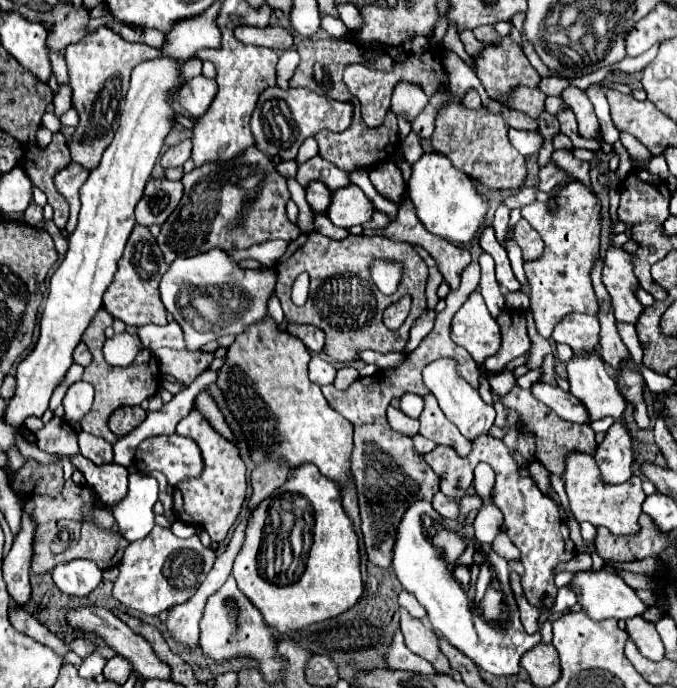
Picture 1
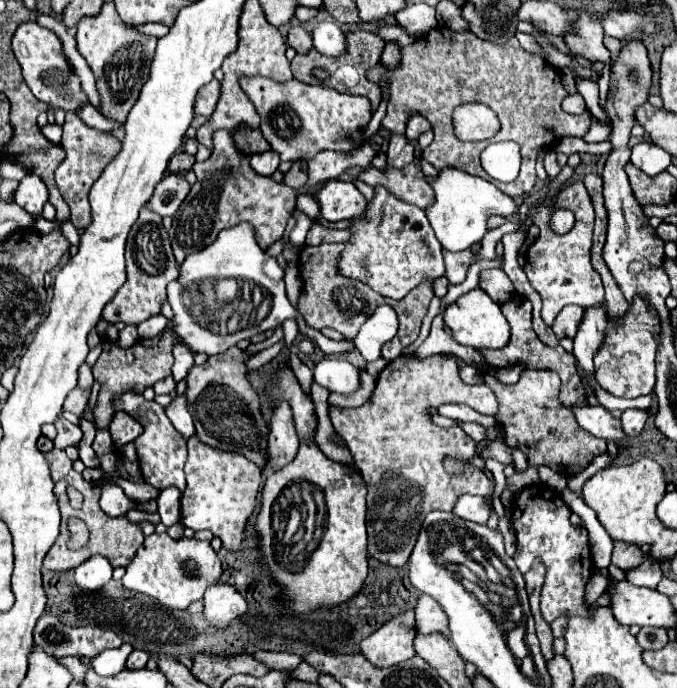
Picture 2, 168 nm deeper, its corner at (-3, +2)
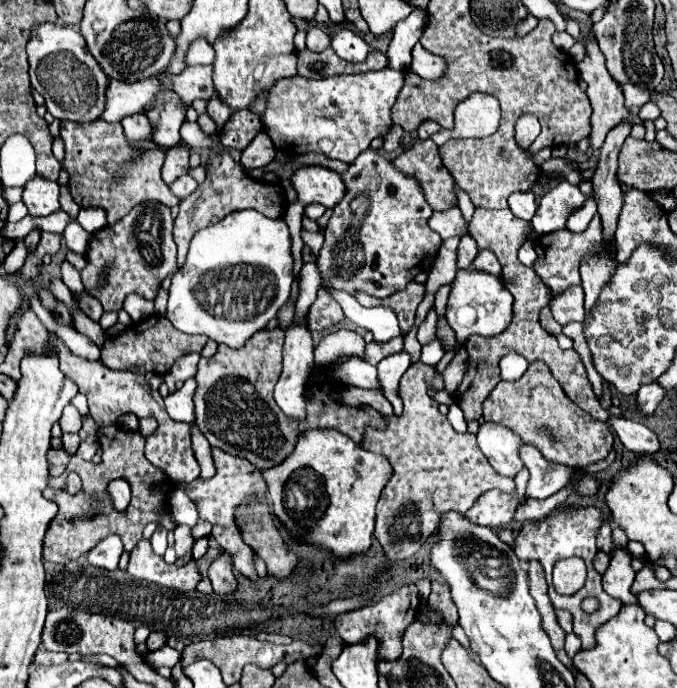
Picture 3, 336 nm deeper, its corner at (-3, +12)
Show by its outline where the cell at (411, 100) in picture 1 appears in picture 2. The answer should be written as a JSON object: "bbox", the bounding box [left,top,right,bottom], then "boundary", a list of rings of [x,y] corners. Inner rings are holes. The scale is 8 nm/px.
{"bbox":[406,114,430,142],"boundary":[[[412,114],[412,116],[410,116],[408,126],[406,126],[406,136],[408,136],[410,142],[412,142],[412,140],[418,140],[418,136],[420,136],[422,132],[428,132],[428,130],[430,130],[430,122],[428,122],[424,116],[420,116],[420,114]]]}

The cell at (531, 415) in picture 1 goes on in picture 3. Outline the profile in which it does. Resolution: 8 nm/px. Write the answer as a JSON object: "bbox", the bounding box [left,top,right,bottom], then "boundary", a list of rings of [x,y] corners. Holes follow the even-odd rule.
{"bbox":[484,362,612,468],"boundary":[[[532,362],[524,376],[516,382],[500,382],[484,400],[484,420],[510,428],[524,442],[532,444],[550,462],[570,468],[584,468],[590,462],[602,460],[612,448],[612,432],[606,422],[594,420],[578,408],[562,390],[560,382],[544,362]]]}

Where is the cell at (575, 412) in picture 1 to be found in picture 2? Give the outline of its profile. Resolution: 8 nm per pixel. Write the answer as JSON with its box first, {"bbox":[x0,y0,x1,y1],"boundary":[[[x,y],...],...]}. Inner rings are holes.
{"bbox":[574,404,626,442],"boundary":[[[590,404],[578,406],[578,408],[574,408],[574,416],[584,430],[588,430],[590,434],[594,434],[598,438],[622,442],[624,436],[626,436],[622,426],[620,426],[620,420],[614,418],[602,406],[590,406]]]}

